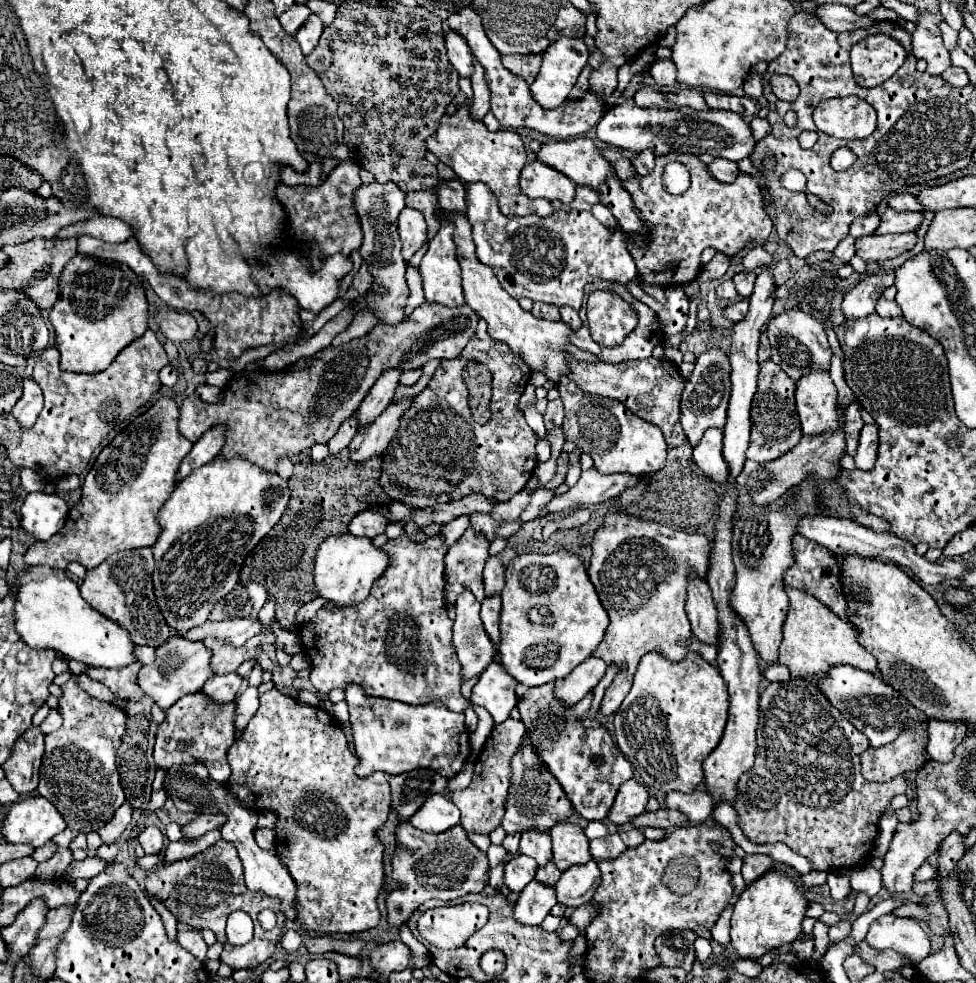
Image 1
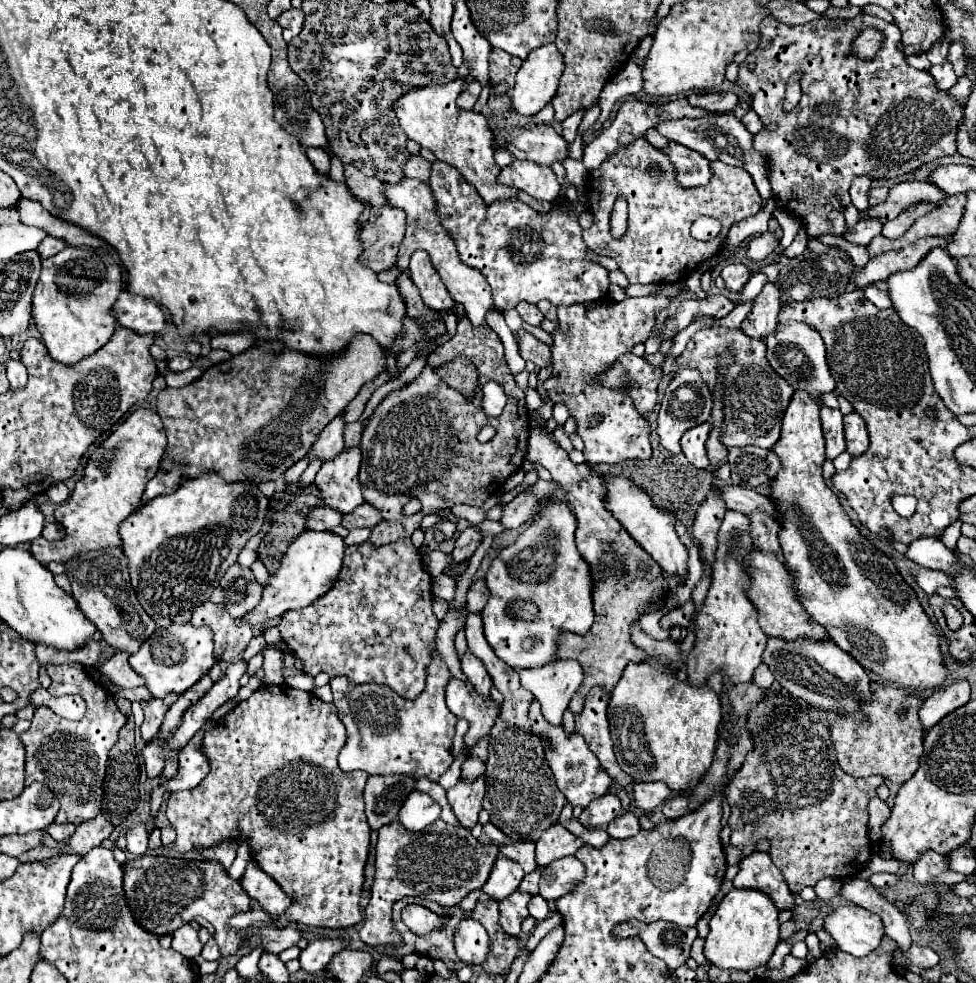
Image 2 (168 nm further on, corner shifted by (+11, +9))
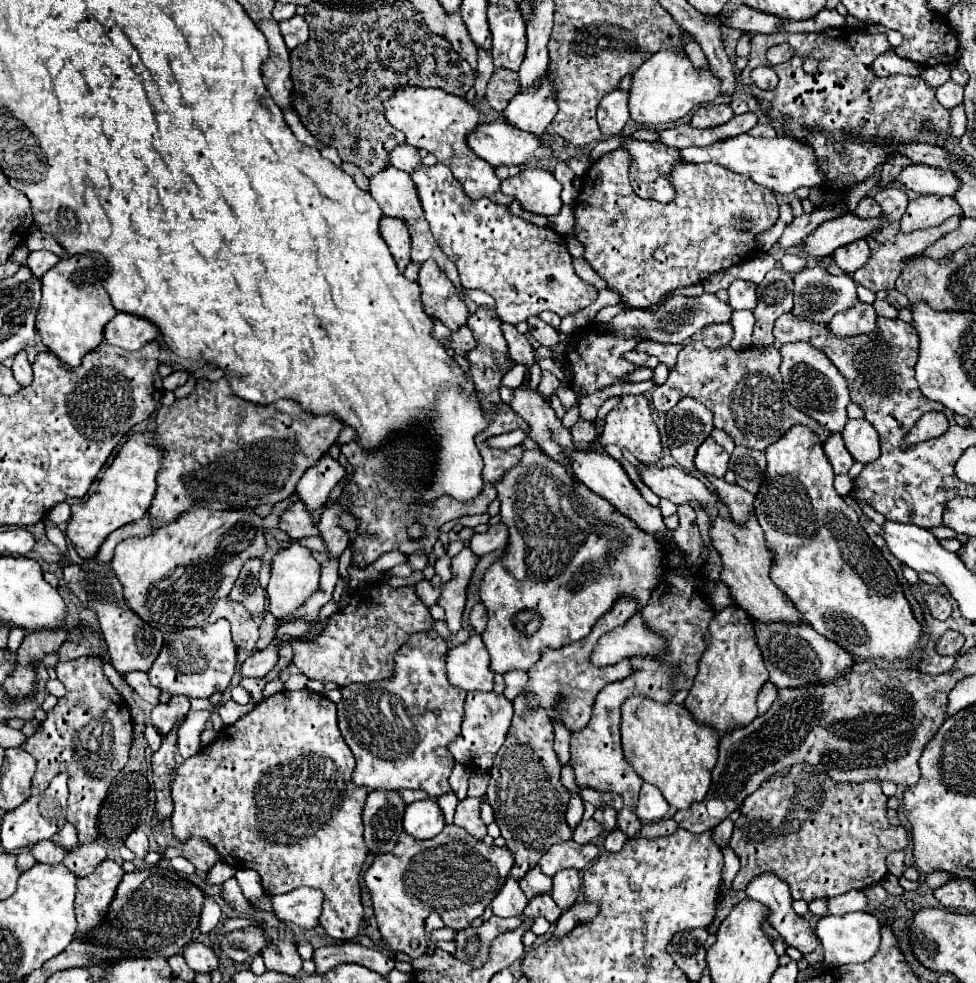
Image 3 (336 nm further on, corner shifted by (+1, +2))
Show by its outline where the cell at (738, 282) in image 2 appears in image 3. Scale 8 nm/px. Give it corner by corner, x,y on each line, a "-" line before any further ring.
735,280
729,286
729,304
733,310
749,308
753,310
757,306
757,294
755,294
755,284
749,280

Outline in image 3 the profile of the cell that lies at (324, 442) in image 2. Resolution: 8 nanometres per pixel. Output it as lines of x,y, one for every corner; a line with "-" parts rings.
325,454
299,480
297,494
299,494
301,502
305,502
305,506
311,506
311,510
321,508
327,502
329,492
341,482
341,478
345,474
347,472
341,466
341,462
335,460
331,454

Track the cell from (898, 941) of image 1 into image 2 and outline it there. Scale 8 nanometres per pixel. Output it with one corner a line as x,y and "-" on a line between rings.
839,905
823,919
823,931
835,939
837,949
853,955
869,955
883,939
881,919
857,905

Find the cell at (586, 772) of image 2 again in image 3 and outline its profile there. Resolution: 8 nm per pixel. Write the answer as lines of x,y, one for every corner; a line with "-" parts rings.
607,804
599,806
599,808
595,810
593,818
595,818
597,822
601,822
607,832
611,832
611,830
615,828
615,824
617,824
617,812
615,812
611,806
607,806

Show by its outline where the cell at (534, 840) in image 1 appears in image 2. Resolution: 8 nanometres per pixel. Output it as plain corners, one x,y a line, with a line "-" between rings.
525,841
507,843
507,845
501,847
501,855
521,863
525,873
533,873
537,869
537,863
535,863
535,843
525,843

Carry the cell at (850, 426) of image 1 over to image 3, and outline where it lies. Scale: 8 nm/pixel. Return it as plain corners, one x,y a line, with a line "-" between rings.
831,432
823,448
825,448
825,456
829,458
829,462
831,462
831,466
833,466
833,472
835,472
835,474
847,474
855,460
853,460
851,454
847,452
841,432

